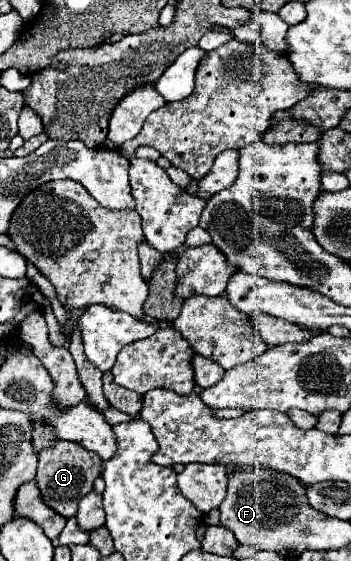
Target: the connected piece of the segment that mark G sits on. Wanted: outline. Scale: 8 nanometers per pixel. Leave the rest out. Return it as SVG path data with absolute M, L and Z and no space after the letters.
M55 440L53 446L45 448L39 454L39 470L37 470L37 484L45 498L45 502L65 518L75 516L79 500L93 490L93 480L101 476L101 458L97 454L81 448L77 442L69 440Z

